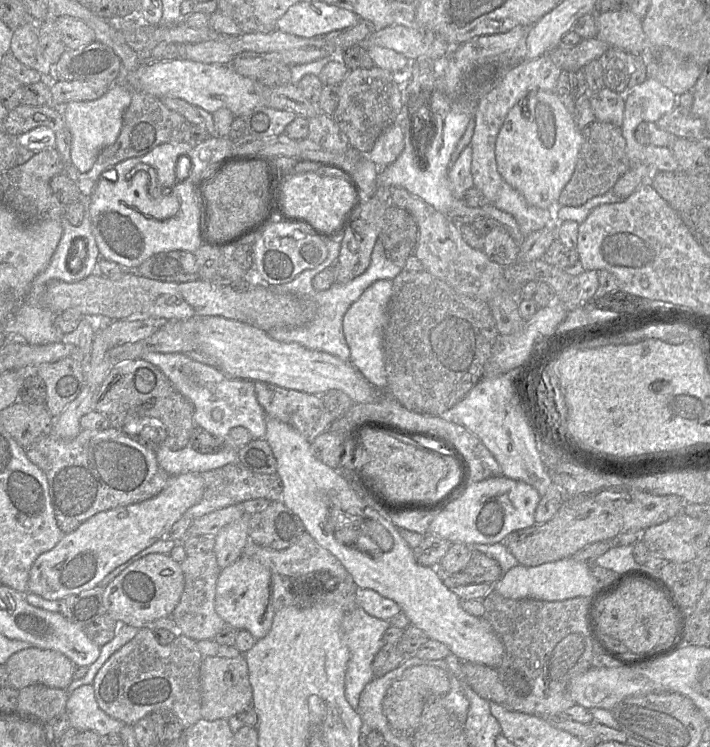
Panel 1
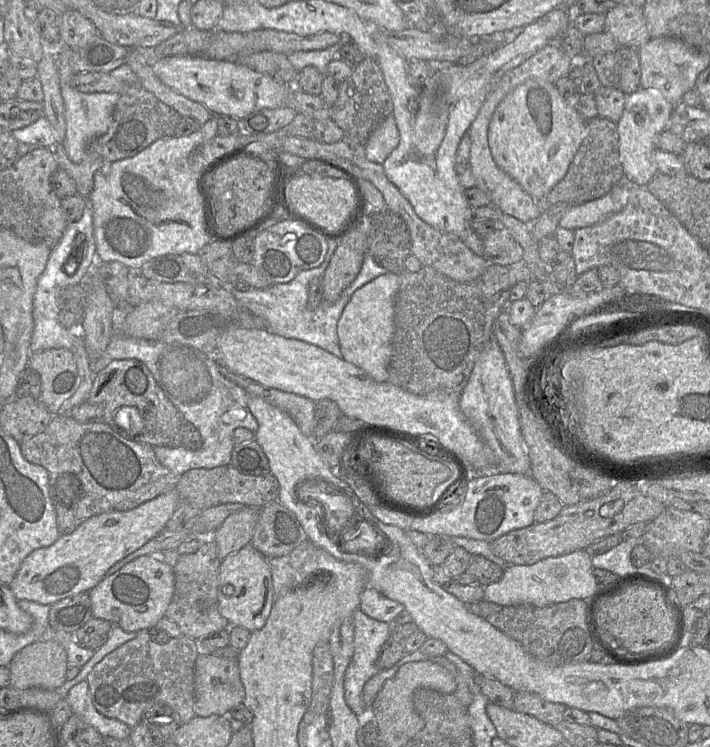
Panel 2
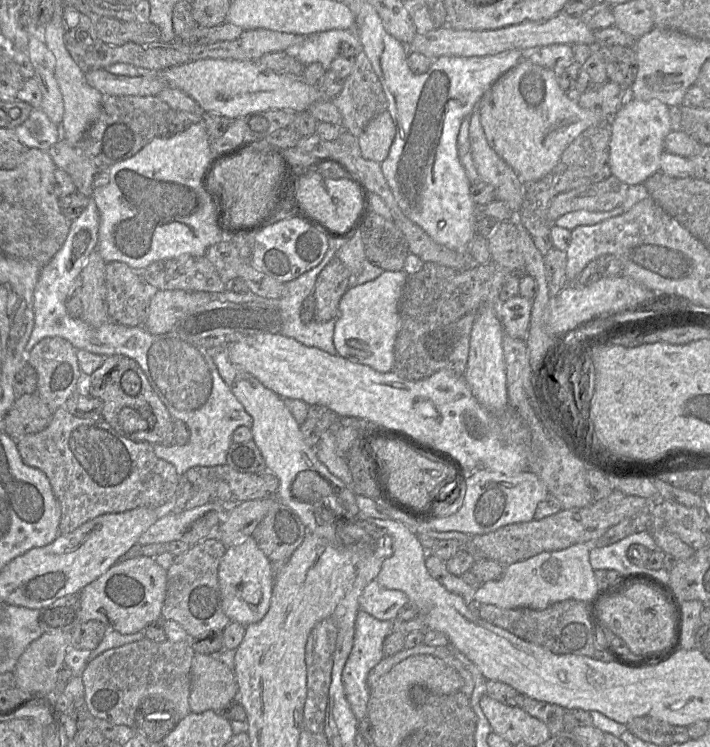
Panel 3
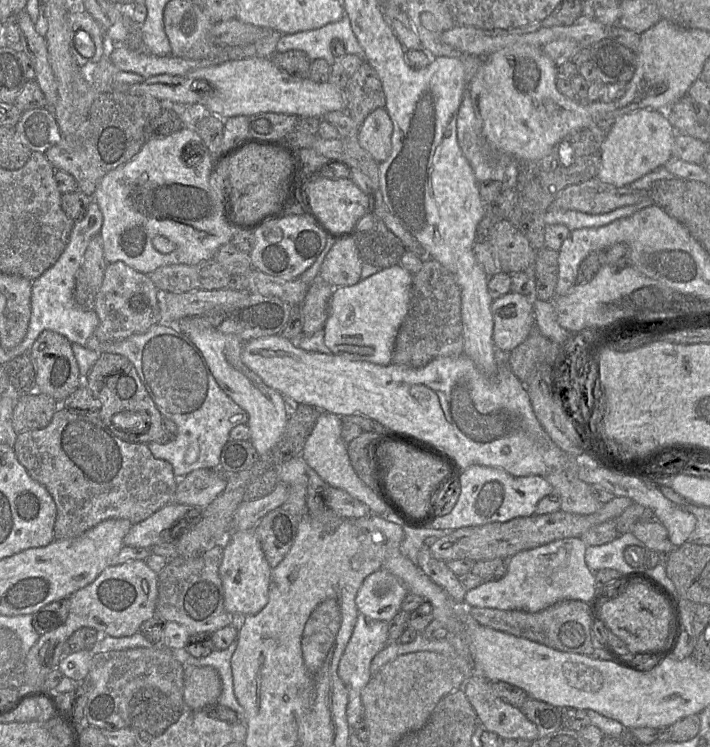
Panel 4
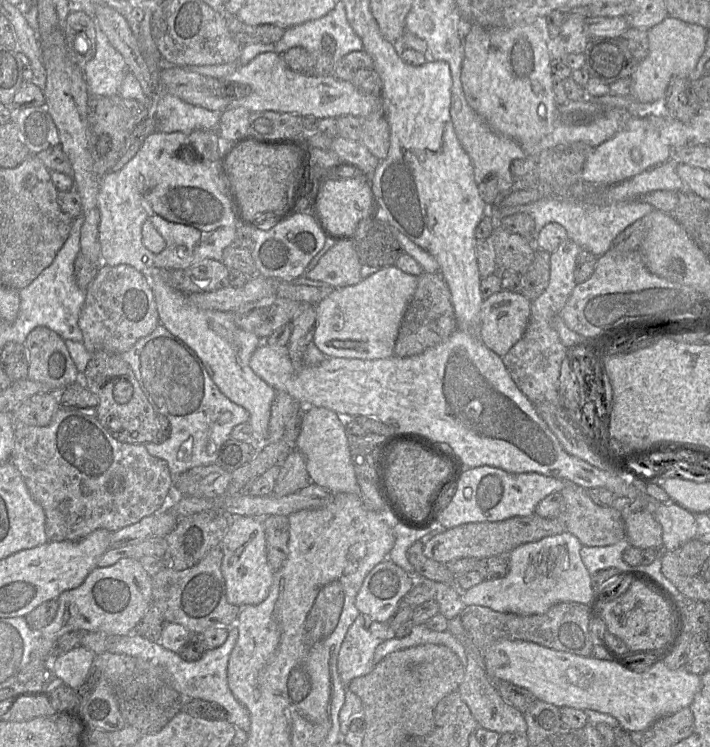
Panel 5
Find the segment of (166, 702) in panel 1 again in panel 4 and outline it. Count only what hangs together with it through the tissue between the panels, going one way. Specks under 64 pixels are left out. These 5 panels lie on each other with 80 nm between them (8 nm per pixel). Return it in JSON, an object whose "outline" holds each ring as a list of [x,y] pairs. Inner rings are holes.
{"outline":[[[163,645],[99,652],[91,659],[87,679],[85,725],[108,730],[130,727],[129,701],[138,688],[146,685],[160,689],[180,707],[181,713],[186,709],[183,699],[184,666],[173,655],[172,649]]]}

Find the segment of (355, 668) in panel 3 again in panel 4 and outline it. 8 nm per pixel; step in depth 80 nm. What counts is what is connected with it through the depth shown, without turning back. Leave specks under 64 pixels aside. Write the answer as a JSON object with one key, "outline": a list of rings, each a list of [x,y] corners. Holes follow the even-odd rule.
{"outline":[[[359,613],[351,637],[338,665],[338,675],[348,690],[347,721],[351,731],[365,719],[361,692],[371,679],[370,665],[374,656],[389,642],[388,622],[374,620]]]}

